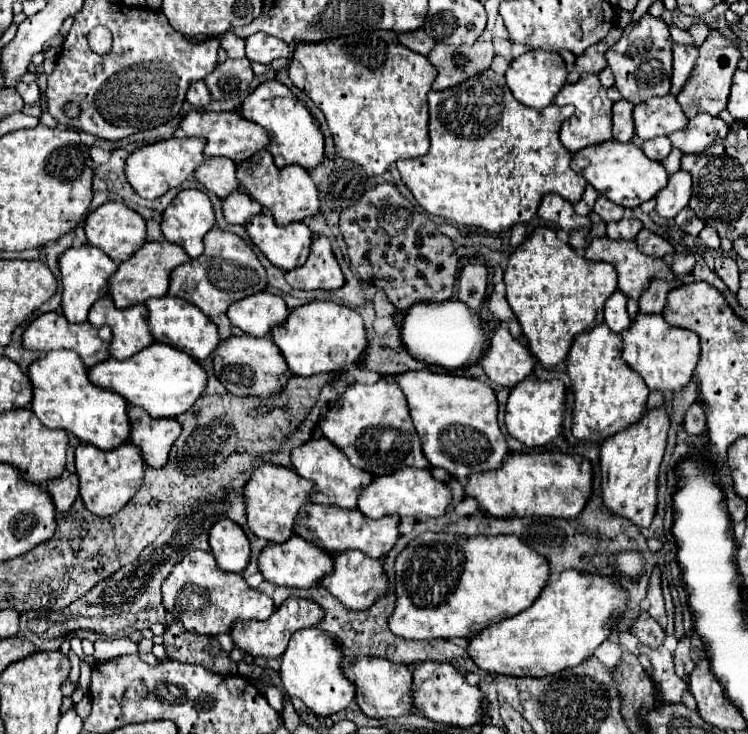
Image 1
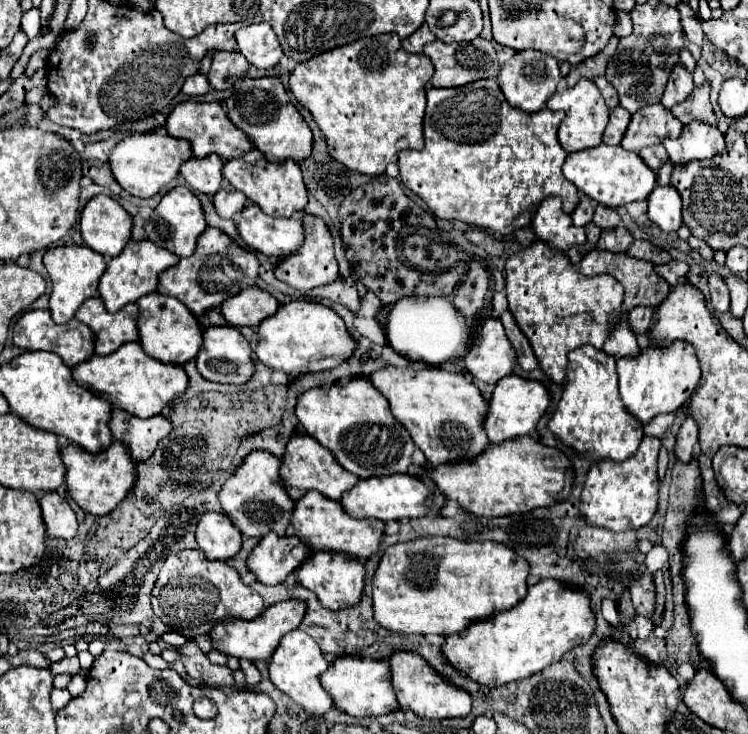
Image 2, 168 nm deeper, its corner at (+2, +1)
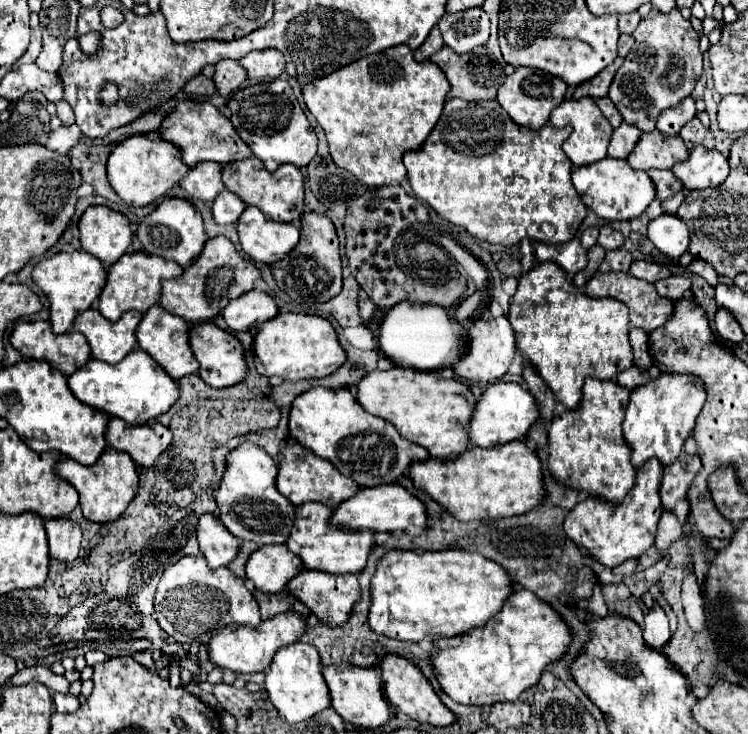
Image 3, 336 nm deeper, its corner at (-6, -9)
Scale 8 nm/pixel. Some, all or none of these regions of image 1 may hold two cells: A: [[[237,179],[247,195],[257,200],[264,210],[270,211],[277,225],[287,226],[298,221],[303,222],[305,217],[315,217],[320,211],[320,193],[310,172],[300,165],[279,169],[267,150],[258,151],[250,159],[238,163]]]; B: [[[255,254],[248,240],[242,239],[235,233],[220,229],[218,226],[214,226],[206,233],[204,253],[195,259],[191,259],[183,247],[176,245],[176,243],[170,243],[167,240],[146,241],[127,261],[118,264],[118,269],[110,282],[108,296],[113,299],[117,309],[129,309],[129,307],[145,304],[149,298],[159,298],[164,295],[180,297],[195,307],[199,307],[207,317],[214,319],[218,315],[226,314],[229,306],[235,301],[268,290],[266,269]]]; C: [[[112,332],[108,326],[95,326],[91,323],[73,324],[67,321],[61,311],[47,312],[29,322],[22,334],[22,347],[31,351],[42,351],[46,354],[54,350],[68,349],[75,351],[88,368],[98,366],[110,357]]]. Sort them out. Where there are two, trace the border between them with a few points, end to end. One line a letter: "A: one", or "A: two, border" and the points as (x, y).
A: one
B: two, border (191, 260), (179, 264), (171, 272), (167, 289), (168, 294)
C: one

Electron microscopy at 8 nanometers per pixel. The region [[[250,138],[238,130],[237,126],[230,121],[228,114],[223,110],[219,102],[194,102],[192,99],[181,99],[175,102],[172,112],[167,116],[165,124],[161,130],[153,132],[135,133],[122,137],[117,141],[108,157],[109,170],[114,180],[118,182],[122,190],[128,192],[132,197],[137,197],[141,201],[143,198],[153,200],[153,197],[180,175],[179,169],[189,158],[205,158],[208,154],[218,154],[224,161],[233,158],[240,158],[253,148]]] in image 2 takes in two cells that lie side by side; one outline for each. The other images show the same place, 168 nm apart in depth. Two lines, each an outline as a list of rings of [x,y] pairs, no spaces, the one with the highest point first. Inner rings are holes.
[[[181,99],[175,102],[161,130],[174,138],[189,141],[193,157],[197,159],[205,158],[208,154],[218,154],[221,159],[227,161],[240,158],[242,154],[246,154],[254,147],[250,138],[230,121],[219,102],[194,102],[192,99]]]
[[[156,130],[147,134],[130,134],[125,138],[121,136],[109,154],[108,164],[111,175],[122,190],[141,201],[144,201],[143,198],[149,198],[151,201],[166,184],[180,175],[180,166],[192,157],[193,151],[189,141],[174,138],[164,130]]]

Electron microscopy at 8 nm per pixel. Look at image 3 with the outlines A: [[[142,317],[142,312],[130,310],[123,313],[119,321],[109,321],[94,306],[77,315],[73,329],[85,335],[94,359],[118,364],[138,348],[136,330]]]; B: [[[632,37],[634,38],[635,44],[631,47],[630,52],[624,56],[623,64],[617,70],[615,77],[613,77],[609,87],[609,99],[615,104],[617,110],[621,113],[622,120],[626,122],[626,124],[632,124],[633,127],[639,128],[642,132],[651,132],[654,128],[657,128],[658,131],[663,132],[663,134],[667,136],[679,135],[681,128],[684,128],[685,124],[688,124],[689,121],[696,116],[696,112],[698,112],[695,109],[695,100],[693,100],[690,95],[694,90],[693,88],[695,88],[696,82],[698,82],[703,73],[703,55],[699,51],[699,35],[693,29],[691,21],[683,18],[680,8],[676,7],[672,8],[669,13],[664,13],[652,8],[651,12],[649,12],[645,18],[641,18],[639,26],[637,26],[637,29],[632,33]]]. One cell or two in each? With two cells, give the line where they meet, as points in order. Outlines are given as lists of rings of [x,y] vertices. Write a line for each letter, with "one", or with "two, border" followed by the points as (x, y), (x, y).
A: one
B: two, border (689, 95), (675, 105), (667, 107), (657, 117), (656, 127)

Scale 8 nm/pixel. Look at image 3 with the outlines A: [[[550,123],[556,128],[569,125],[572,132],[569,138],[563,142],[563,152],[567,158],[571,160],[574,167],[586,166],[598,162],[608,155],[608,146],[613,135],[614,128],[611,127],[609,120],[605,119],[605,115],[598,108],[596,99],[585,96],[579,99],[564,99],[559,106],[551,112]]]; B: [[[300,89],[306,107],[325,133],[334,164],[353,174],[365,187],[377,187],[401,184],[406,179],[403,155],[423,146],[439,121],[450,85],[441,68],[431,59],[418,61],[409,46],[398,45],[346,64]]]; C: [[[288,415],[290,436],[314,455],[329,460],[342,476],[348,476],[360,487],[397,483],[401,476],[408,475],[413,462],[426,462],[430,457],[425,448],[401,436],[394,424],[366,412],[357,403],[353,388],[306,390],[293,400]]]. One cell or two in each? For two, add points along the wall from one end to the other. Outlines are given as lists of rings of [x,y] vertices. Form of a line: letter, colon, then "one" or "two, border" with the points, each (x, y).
A: one
B: one
C: one

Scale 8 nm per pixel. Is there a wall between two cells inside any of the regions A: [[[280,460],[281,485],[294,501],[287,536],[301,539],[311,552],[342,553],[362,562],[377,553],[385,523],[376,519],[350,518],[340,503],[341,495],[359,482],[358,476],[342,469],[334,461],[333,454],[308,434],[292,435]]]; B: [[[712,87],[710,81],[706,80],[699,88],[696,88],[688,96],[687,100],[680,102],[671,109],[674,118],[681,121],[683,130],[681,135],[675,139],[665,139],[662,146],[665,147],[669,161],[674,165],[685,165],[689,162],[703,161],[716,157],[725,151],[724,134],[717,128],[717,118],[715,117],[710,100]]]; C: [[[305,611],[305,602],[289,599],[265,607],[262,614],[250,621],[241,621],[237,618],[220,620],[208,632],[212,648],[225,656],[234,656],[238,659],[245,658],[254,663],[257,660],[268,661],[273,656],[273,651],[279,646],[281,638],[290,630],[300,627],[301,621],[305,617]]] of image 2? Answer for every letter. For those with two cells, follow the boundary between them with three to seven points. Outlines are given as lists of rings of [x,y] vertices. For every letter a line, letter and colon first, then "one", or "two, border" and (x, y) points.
A: two, border (294, 501), (310, 489), (315, 489), (327, 497), (339, 501)
B: two, border (683, 125), (690, 121), (700, 120), (715, 126)
C: one

